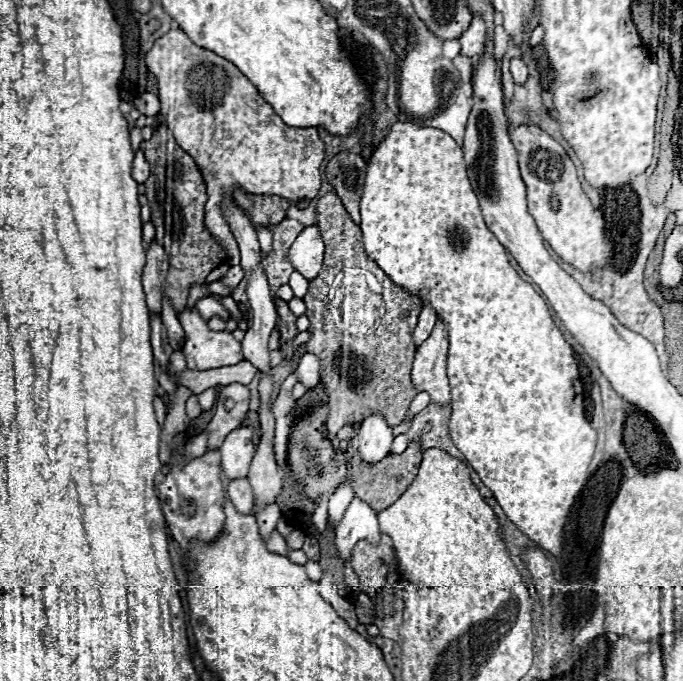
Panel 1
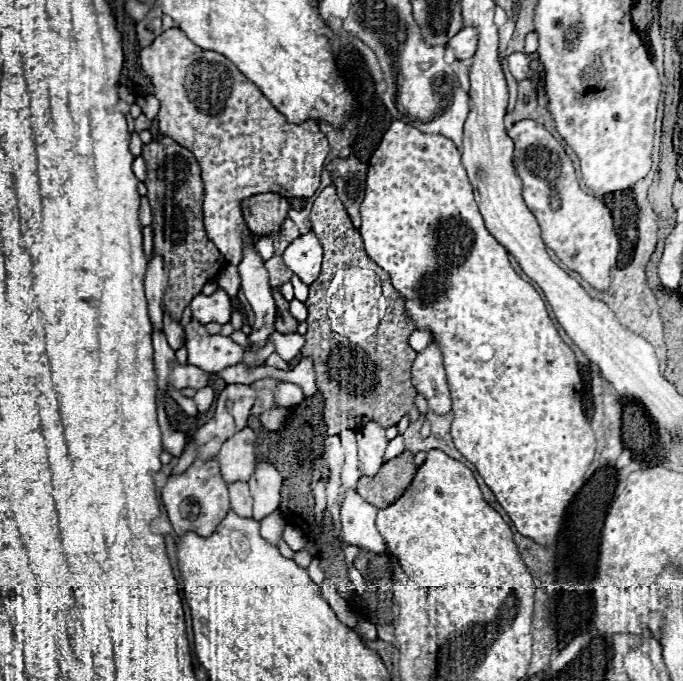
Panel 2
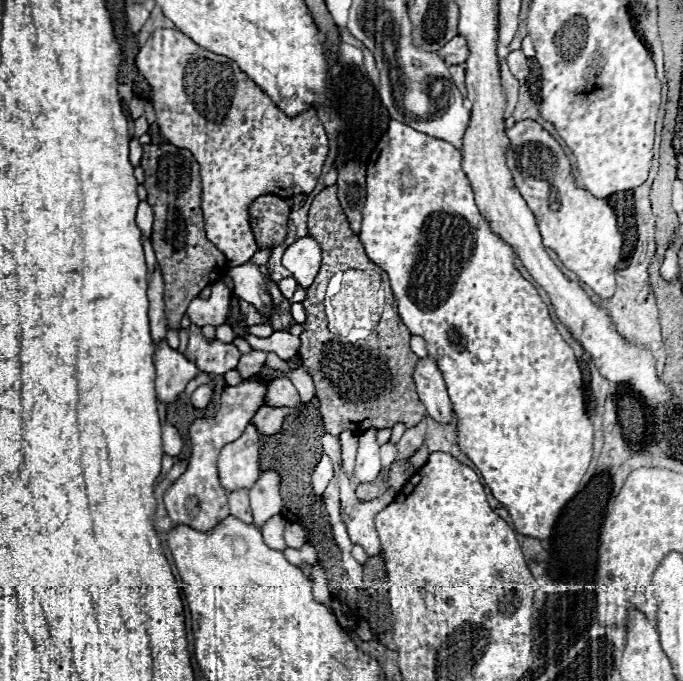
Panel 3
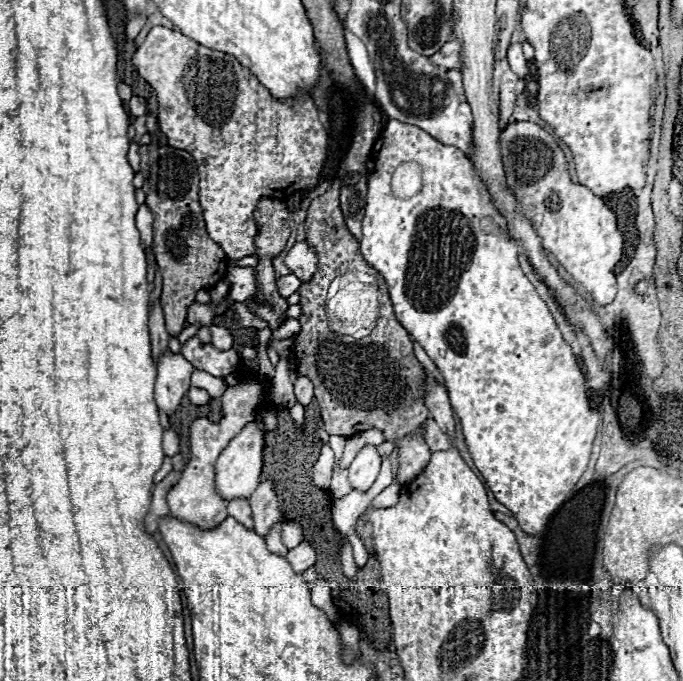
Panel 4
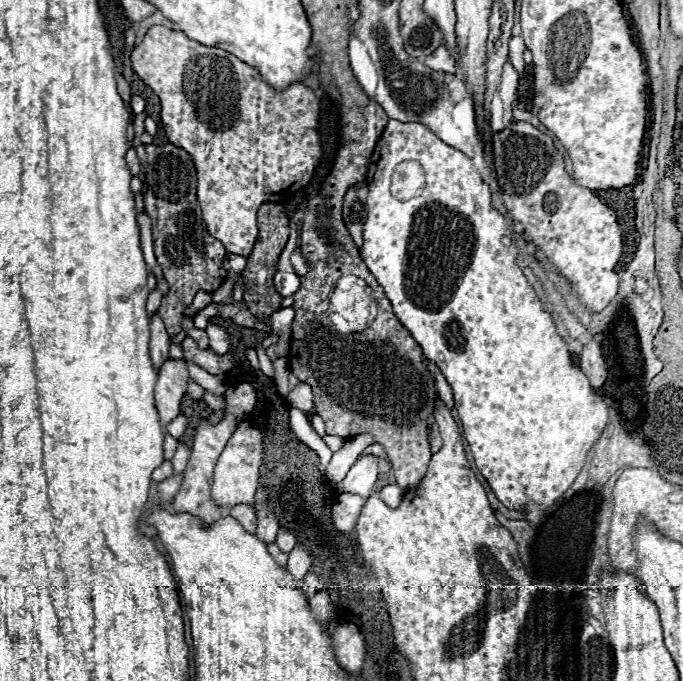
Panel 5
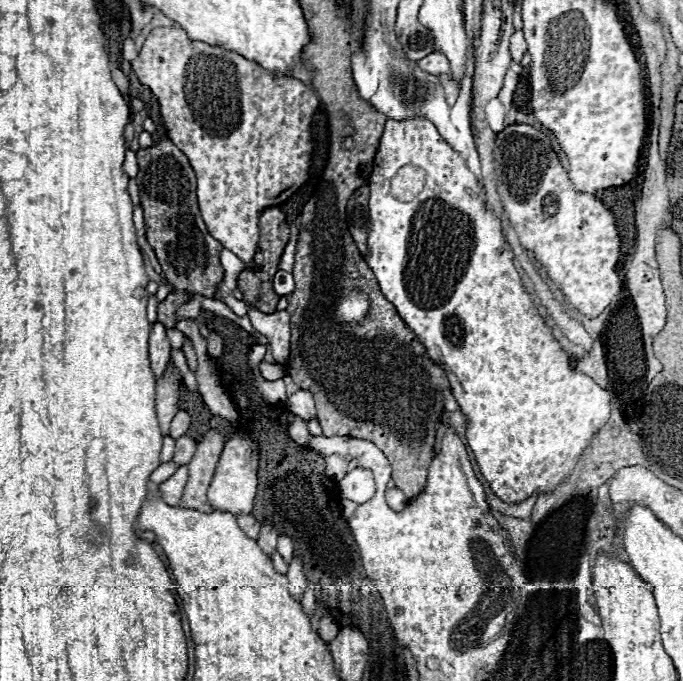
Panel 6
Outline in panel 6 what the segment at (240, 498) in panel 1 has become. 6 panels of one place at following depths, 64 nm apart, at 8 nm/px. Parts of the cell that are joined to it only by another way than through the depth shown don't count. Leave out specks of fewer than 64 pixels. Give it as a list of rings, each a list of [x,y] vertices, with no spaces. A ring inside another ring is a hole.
[[[252,514],[248,516],[238,516],[238,526],[242,528],[242,532],[252,538],[252,540],[258,540],[258,534],[260,534],[260,524],[254,520]]]

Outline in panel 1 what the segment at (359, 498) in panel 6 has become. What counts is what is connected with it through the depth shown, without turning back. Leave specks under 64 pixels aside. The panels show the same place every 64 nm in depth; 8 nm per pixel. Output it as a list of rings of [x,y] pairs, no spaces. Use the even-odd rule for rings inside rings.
[[[374,414],[366,418],[358,430],[358,436],[356,436],[358,454],[362,456],[364,462],[376,464],[388,456],[392,440],[394,440],[392,428],[386,424],[382,416]]]

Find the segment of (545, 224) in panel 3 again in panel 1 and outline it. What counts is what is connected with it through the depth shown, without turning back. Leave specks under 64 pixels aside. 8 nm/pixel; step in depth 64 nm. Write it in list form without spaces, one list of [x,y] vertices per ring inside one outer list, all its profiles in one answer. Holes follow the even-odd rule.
[[[520,124],[510,130],[512,144],[518,150],[520,174],[526,184],[528,210],[534,216],[544,240],[568,264],[582,272],[602,270],[612,262],[614,242],[608,222],[600,208],[594,208],[582,192],[576,168],[564,148],[548,136],[538,124]]]

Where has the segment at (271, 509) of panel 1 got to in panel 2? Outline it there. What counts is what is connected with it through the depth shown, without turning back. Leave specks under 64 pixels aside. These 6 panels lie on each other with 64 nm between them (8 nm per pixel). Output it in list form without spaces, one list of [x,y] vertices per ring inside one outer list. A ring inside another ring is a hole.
[[[272,512],[270,516],[266,516],[262,522],[260,522],[260,532],[262,532],[262,538],[268,540],[272,546],[276,546],[282,538],[282,530],[284,530],[286,522],[282,520],[280,512]]]

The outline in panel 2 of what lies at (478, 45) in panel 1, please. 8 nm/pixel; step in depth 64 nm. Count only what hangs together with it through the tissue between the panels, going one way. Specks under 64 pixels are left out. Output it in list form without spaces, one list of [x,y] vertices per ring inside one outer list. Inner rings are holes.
[[[464,28],[460,30],[454,38],[448,40],[448,48],[454,50],[456,60],[468,60],[476,52],[476,30],[474,28]]]

